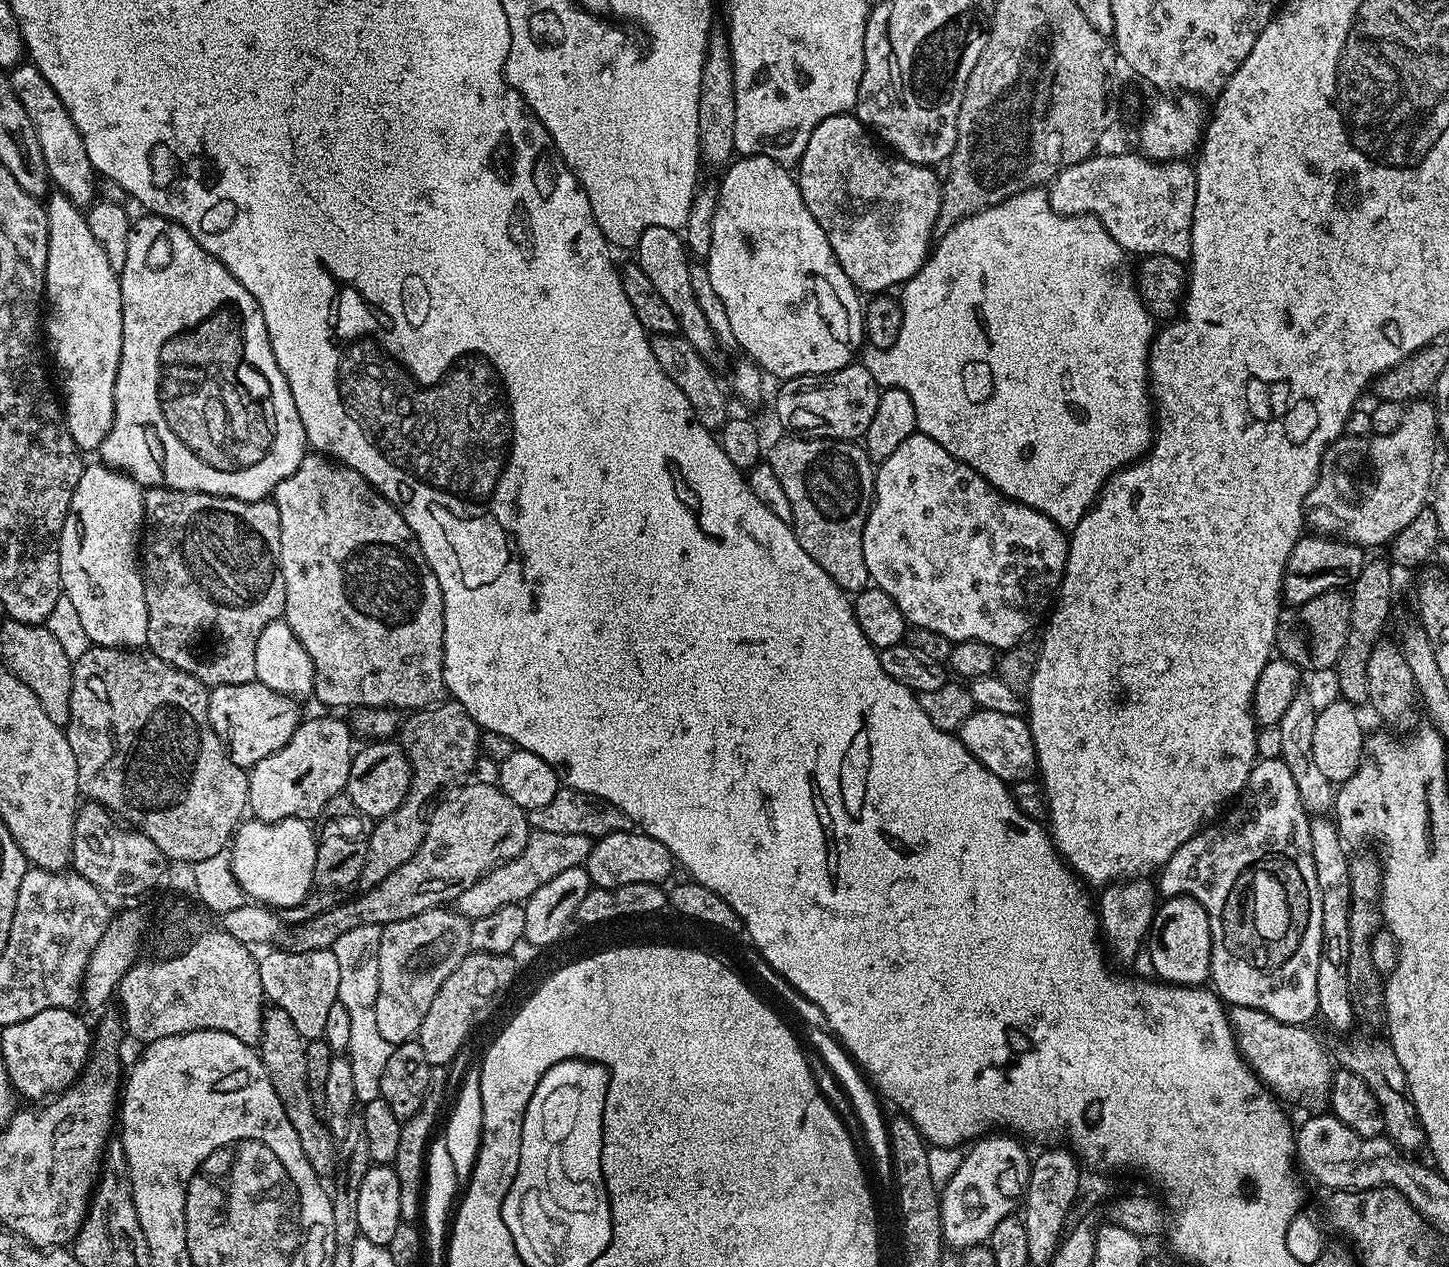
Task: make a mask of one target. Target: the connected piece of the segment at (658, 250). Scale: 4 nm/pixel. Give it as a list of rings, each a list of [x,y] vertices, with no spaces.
[[[650,226],[650,230],[642,230],[642,238],[636,243],[634,255],[635,263],[639,264],[642,270],[646,270],[650,282],[654,282],[654,290],[658,290],[666,306],[670,306],[679,333],[696,350],[710,354],[710,351],[717,348],[718,341],[694,298],[694,286],[690,286],[690,253],[681,233],[675,228]]]

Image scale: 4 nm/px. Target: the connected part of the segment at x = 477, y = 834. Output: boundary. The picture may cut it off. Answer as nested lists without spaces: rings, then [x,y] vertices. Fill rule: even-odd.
[[[468,782],[444,799],[431,809],[424,841],[410,862],[402,862],[402,866],[398,866],[394,874],[382,878],[378,886],[361,891],[357,900],[337,903],[295,925],[296,937],[286,944],[287,951],[331,949],[335,940],[352,927],[402,922],[414,918],[414,914],[447,905],[455,901],[462,890],[474,886],[474,882],[482,879],[491,868],[518,858],[522,850],[526,850],[530,835],[528,812],[499,786]]]

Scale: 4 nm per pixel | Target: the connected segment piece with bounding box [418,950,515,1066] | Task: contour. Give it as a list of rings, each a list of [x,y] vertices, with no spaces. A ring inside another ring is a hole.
[[[475,950],[464,956],[462,962],[458,962],[454,974],[450,974],[450,978],[442,982],[438,994],[434,994],[434,1002],[430,1002],[430,1010],[426,1010],[426,1018],[422,1018],[418,1039],[428,1064],[448,1066],[448,1057],[462,1046],[464,1033],[477,1027],[476,1020],[484,1020],[497,1011],[505,985],[513,977],[514,964],[511,955],[486,954]]]

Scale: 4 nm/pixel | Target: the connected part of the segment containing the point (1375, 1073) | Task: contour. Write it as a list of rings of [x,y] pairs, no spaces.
[[[1356,1036],[1344,1038],[1340,1045],[1334,1048],[1334,1060],[1339,1067],[1358,1074],[1370,1086],[1374,1098],[1378,1098],[1382,1118],[1384,1119],[1383,1135],[1387,1136],[1408,1154],[1425,1147],[1424,1130],[1420,1127],[1420,1120],[1416,1117],[1414,1098],[1406,1082],[1406,1070],[1402,1070],[1402,1062],[1398,1062],[1398,1054],[1394,1054],[1392,1045],[1387,1039],[1376,1036]]]

